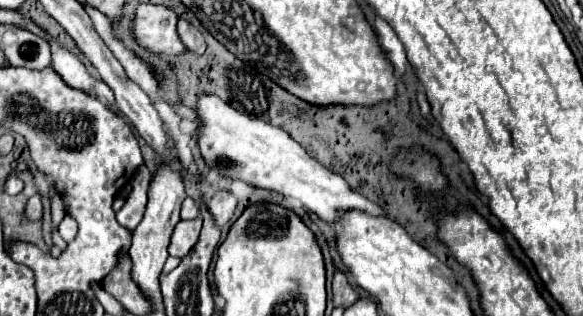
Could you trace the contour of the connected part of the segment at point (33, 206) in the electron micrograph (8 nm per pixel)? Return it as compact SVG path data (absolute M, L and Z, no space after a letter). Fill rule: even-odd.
M33 195L29 201L27 201L27 207L25 207L25 215L29 221L39 221L41 219L41 197L39 195Z

